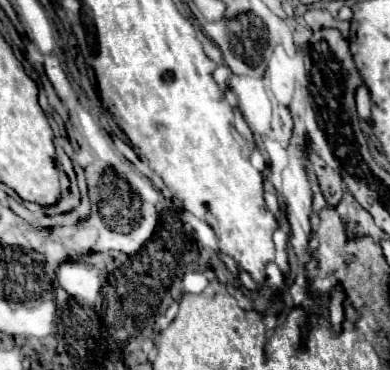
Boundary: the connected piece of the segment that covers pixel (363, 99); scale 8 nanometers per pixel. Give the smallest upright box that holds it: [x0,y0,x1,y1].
[357,85,371,123]

